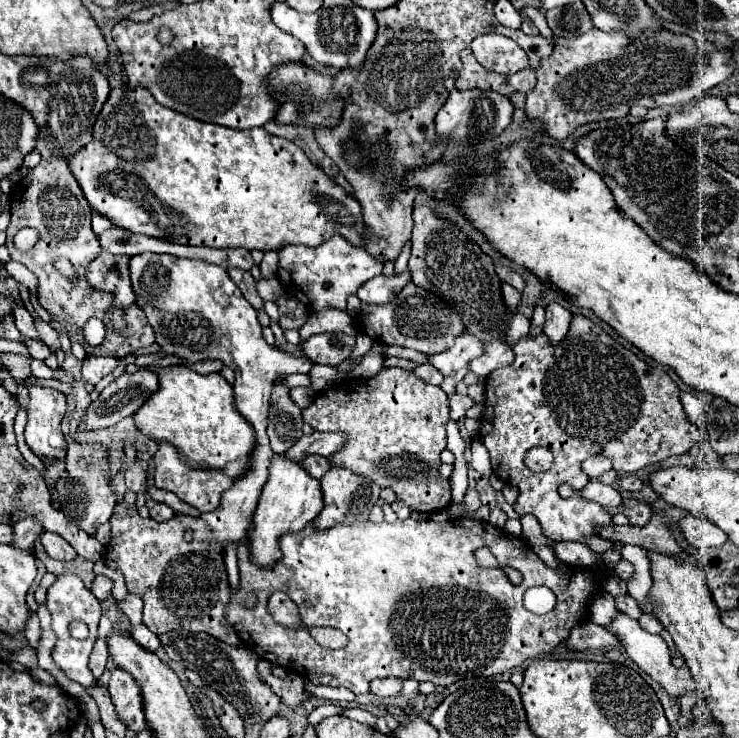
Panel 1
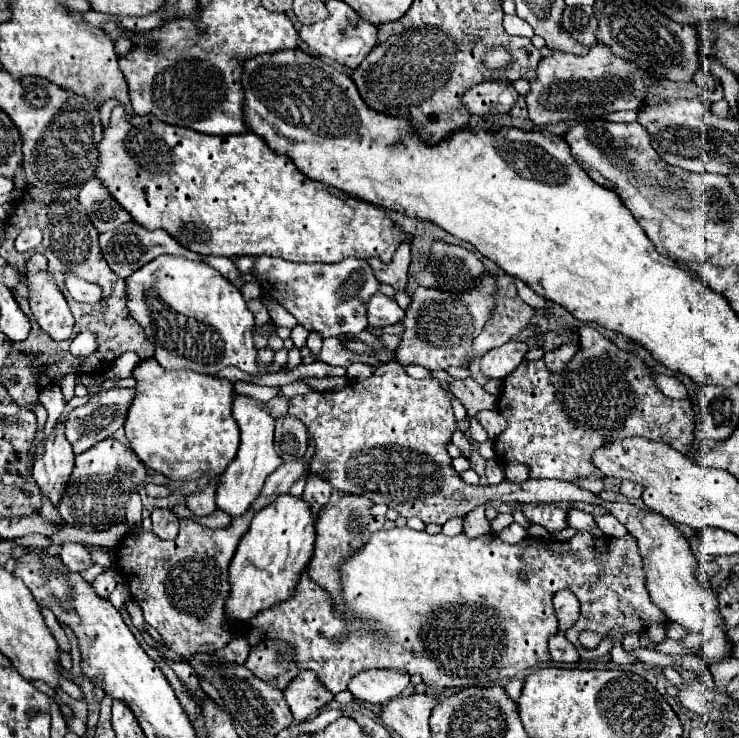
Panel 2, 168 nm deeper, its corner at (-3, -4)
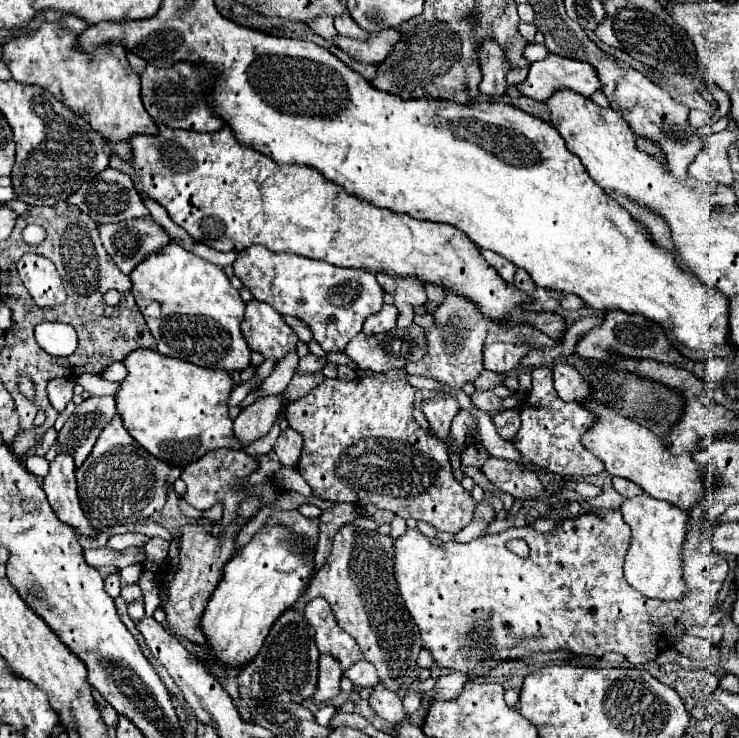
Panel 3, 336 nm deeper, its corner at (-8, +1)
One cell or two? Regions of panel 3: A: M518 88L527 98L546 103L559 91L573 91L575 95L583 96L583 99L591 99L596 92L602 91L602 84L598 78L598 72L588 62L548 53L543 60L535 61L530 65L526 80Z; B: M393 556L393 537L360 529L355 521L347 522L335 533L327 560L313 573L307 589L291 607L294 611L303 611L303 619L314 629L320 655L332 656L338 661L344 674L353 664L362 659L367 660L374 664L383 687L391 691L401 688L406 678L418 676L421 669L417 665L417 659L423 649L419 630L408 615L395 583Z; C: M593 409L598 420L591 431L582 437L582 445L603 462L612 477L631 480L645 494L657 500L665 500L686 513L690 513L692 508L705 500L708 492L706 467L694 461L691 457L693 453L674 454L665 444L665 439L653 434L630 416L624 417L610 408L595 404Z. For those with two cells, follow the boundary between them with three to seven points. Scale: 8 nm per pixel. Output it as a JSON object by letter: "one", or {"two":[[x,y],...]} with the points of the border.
{"A":"one","B":{"two":[[303,610],[315,596],[321,596],[330,606],[335,621],[357,642],[363,658]]},"C":"one"}

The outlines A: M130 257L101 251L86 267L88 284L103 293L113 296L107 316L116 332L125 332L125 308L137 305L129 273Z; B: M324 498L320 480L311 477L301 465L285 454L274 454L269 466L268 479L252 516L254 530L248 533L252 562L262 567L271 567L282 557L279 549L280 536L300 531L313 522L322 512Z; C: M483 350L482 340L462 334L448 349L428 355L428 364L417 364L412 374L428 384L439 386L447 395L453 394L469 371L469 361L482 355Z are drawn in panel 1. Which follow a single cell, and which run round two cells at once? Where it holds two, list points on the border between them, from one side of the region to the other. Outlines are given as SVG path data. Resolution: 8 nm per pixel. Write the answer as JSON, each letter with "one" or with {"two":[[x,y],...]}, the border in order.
{"A":"one","B":"one","C":{"two":[[428,364],[431,364],[442,376],[439,386]]}}

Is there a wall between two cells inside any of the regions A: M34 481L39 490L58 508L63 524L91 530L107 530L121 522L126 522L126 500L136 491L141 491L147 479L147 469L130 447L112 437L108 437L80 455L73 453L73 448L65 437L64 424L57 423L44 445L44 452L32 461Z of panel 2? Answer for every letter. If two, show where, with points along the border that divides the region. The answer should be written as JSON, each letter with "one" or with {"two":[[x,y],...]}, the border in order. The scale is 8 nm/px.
{"A":{"two":[[76,455],[67,482],[58,508]]}}

